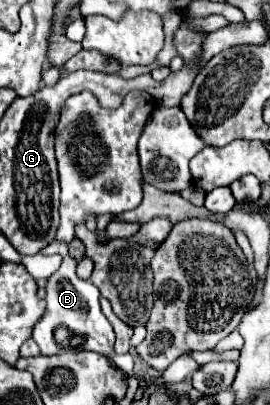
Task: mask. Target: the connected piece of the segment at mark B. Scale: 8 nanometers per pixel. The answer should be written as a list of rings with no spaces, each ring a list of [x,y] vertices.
[[[63,253],[63,263],[59,267],[59,271],[55,275],[49,277],[49,285],[47,285],[47,311],[41,317],[41,321],[35,325],[33,329],[33,339],[39,345],[43,355],[55,355],[55,353],[63,353],[69,347],[63,347],[55,341],[55,329],[63,327],[67,331],[71,331],[73,335],[85,335],[85,351],[95,351],[101,355],[111,355],[113,357],[113,341],[115,341],[115,333],[111,323],[103,317],[101,307],[99,307],[99,289],[91,283],[91,281],[83,281],[75,275],[75,267],[77,267],[77,259],[73,259],[69,253]]]

